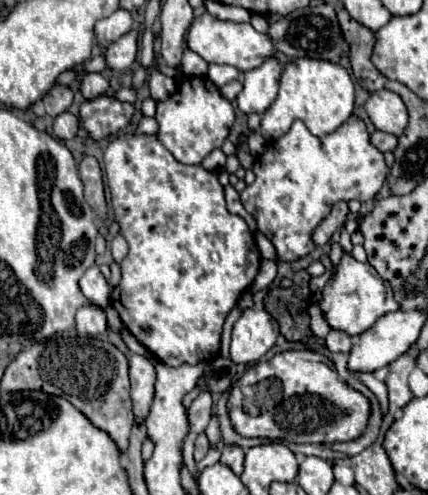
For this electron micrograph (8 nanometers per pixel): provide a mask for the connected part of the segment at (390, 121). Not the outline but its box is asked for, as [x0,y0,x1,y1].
[366,90,408,136]

